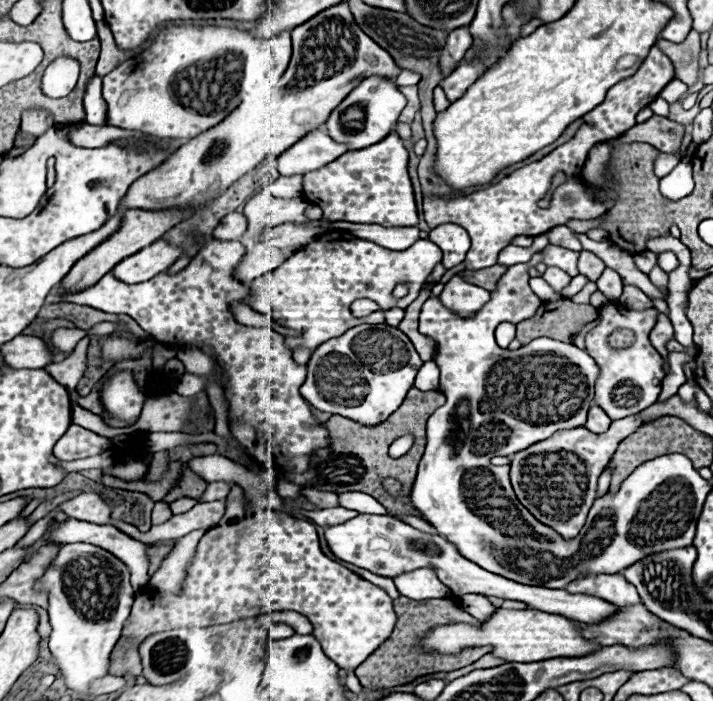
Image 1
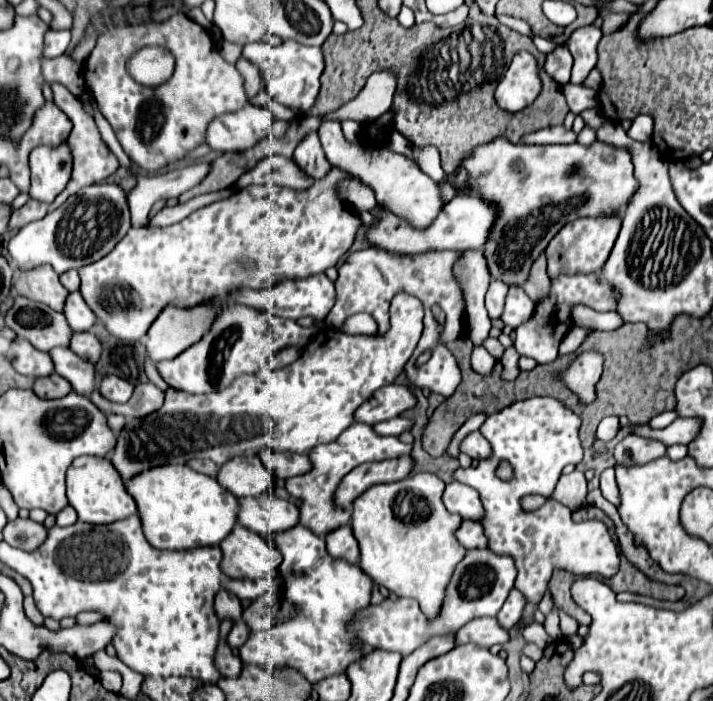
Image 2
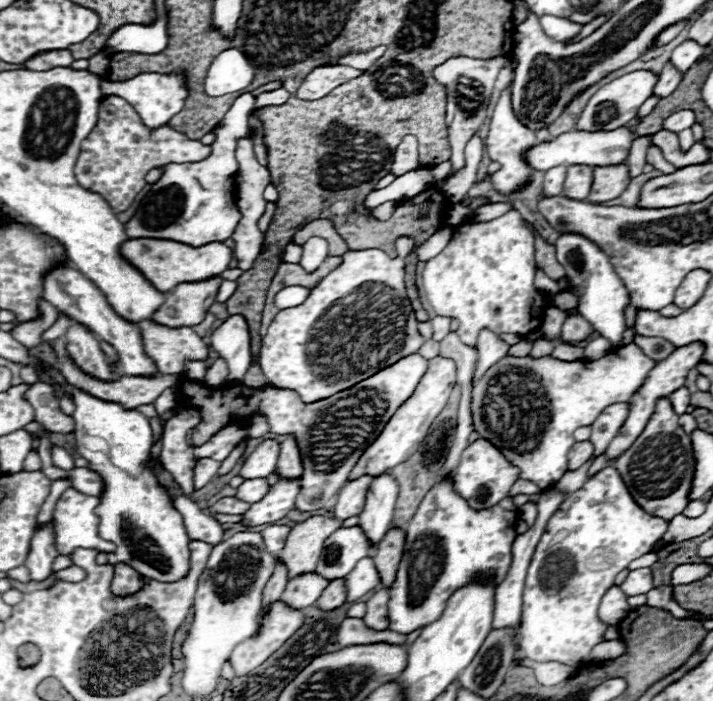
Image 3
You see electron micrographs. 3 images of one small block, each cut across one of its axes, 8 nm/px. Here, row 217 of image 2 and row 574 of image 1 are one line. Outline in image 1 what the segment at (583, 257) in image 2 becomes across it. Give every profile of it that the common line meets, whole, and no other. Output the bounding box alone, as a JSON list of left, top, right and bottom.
[566,574,642,606]

